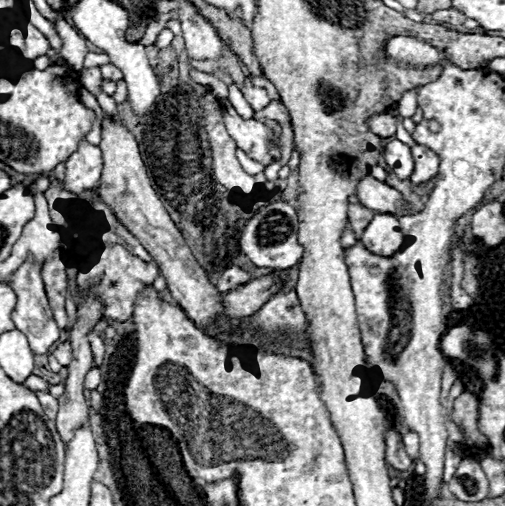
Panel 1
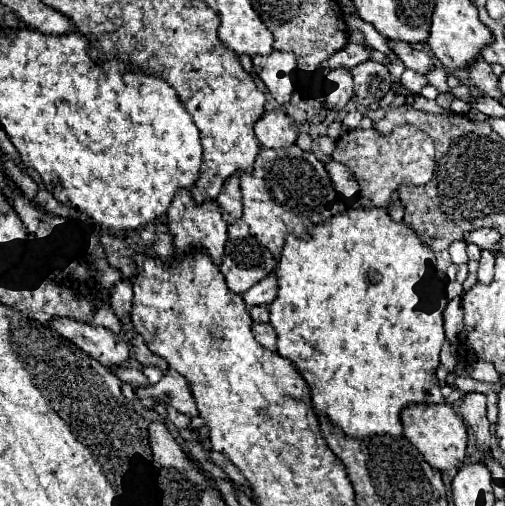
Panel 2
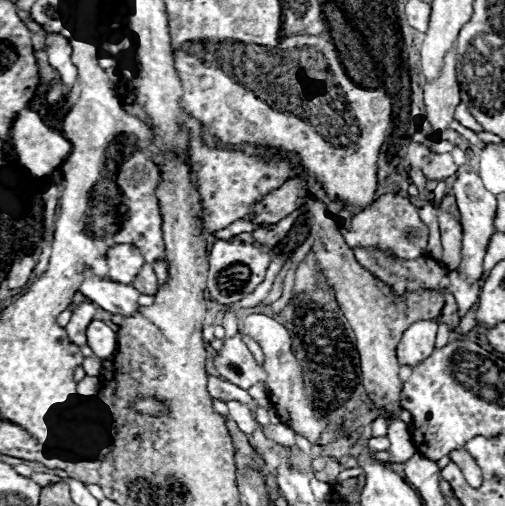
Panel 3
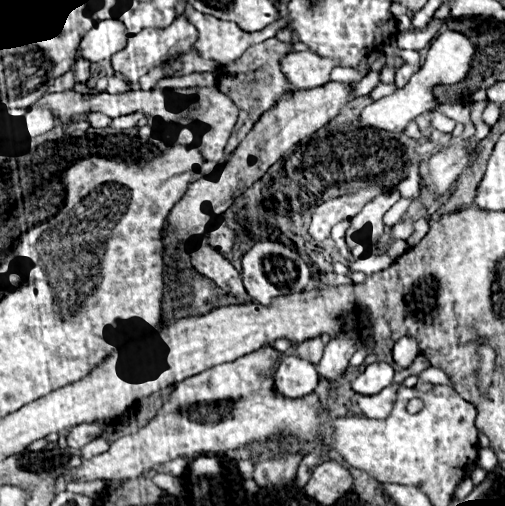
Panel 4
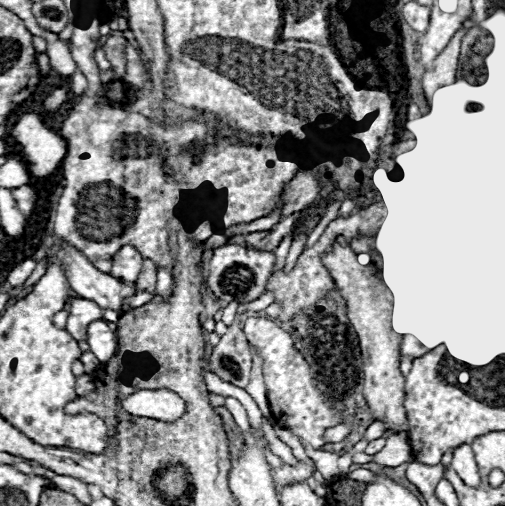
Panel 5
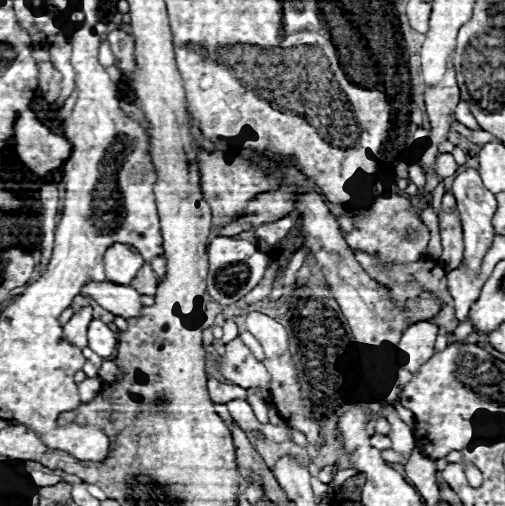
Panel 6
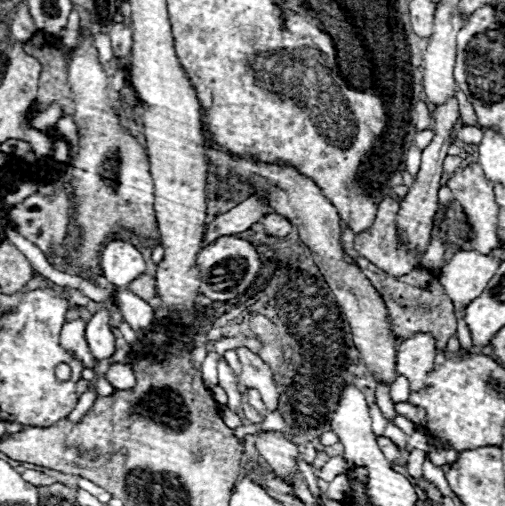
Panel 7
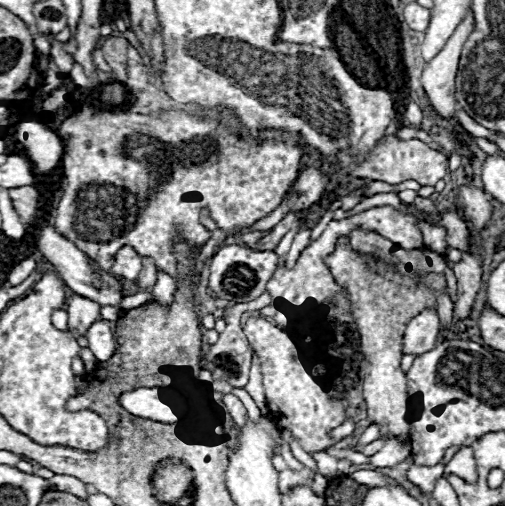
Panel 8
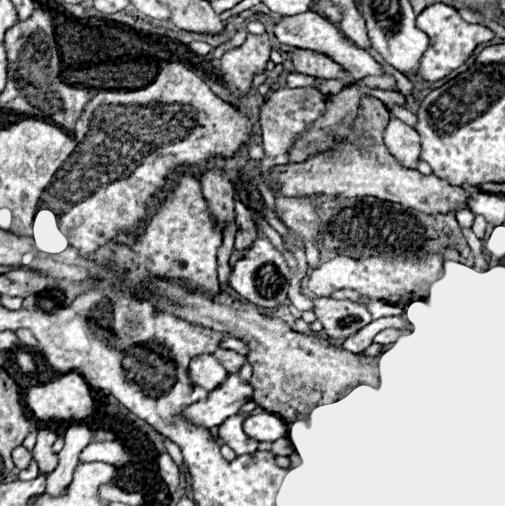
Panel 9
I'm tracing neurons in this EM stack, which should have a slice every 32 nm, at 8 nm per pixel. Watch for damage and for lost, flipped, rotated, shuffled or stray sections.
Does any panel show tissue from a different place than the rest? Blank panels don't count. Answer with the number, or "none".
2

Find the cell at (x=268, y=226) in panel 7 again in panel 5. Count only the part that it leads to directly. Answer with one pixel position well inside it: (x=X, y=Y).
(x=268, y=240)

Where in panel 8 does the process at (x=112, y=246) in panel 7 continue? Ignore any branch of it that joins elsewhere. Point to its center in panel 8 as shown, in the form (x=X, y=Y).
(x=127, y=264)

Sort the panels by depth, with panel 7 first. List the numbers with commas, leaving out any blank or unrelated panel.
7, 4, 1, 6, 3, 9, 5, 8

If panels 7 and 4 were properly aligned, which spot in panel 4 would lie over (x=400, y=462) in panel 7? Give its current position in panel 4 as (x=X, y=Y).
(x=416, y=57)

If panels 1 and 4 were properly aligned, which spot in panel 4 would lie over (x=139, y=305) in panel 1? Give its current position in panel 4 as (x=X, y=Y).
(x=179, y=152)

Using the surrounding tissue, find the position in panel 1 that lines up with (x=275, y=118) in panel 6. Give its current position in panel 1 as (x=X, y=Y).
(x=238, y=389)

